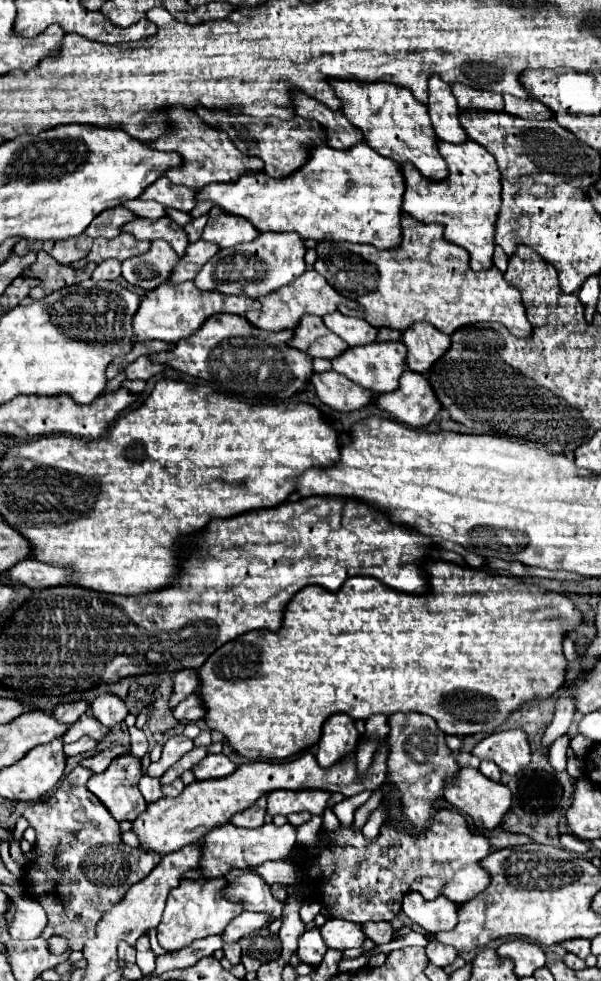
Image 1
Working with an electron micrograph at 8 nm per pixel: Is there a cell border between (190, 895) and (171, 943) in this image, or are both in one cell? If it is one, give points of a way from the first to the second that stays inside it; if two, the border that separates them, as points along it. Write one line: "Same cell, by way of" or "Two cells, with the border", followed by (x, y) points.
Same cell, by way of (205, 905), (195, 930)

